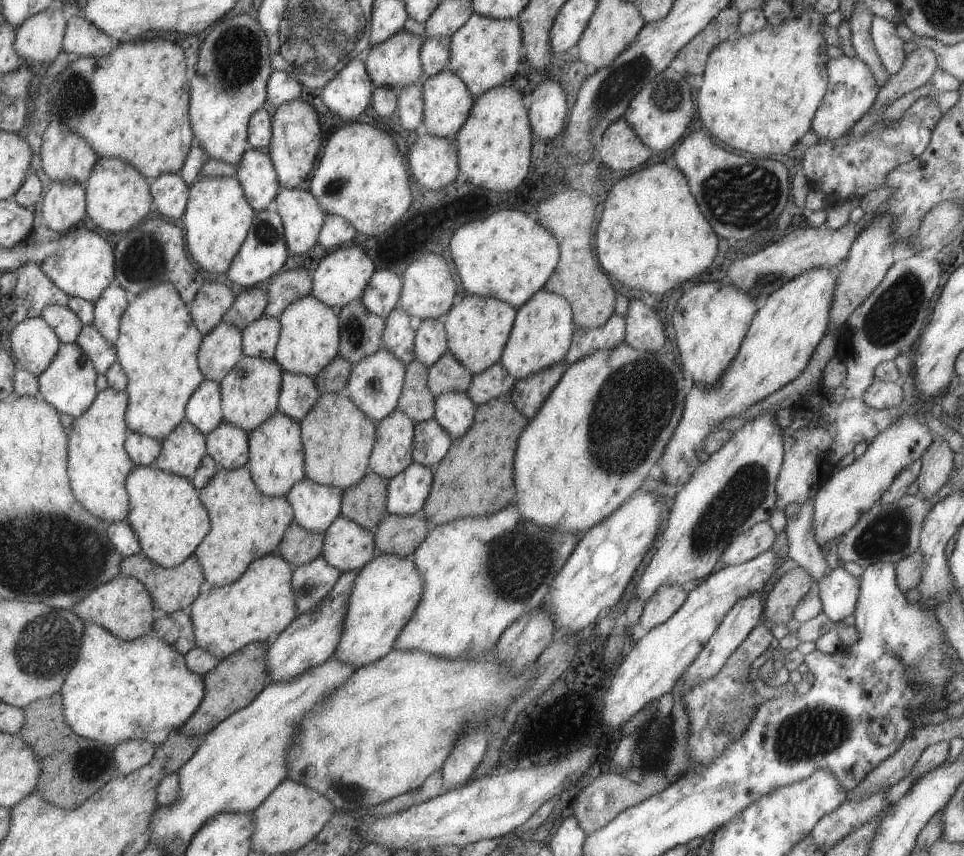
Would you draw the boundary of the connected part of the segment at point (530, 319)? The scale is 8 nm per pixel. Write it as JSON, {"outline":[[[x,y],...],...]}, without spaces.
{"outline":[[[542,287],[517,309],[517,315],[500,363],[516,381],[553,364],[561,363],[565,361],[575,328],[573,308],[568,299]]]}

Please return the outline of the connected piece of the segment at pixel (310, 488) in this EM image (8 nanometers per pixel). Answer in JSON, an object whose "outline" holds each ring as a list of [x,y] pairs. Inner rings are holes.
{"outline":[[[304,477],[288,491],[286,496],[292,505],[294,522],[312,532],[326,532],[341,514],[343,490],[321,485]]]}

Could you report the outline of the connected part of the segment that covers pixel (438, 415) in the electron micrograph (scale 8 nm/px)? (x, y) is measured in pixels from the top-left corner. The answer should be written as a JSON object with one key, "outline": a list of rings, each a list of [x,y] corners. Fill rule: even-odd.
{"outline":[[[444,391],[435,398],[433,416],[450,436],[460,438],[472,426],[477,404],[467,391]]]}

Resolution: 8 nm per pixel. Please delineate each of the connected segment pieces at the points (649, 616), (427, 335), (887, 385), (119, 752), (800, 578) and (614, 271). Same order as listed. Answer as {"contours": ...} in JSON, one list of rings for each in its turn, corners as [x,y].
{"contours":[[[[662,585],[645,602],[639,619],[642,628],[649,631],[655,626],[666,622],[685,603],[687,594],[682,585]]],[[[424,319],[415,331],[415,358],[430,368],[448,350],[444,320]]],[[[874,379],[874,382],[863,392],[864,402],[881,412],[898,408],[902,398],[904,394],[901,382]]],[[[130,739],[115,746],[114,760],[120,775],[130,774],[154,758],[157,746],[151,742]]],[[[800,566],[783,574],[765,598],[764,618],[776,625],[790,622],[796,605],[811,589],[813,582],[813,577]]],[[[651,161],[630,176],[614,184],[607,194],[598,230],[596,247],[602,270],[611,274],[628,288],[646,290],[655,297],[670,293],[679,287],[690,285],[690,281],[702,274],[718,254],[720,237],[712,230],[708,220],[702,216],[687,178],[677,166],[656,164]]]]}

